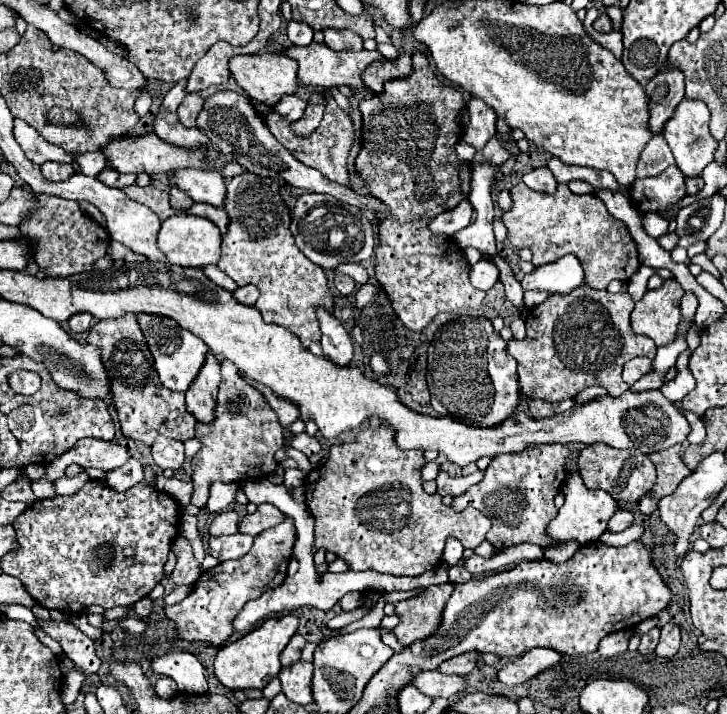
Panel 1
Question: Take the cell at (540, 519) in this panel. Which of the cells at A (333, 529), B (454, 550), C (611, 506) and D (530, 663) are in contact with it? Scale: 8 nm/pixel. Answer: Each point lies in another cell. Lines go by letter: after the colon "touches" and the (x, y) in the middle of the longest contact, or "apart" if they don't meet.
A: touches (477, 510)
B: apart
C: touches (548, 528)
D: apart

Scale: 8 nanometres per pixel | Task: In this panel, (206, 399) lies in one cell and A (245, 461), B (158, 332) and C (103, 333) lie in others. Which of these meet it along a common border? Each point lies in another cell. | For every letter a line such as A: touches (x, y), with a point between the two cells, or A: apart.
A: touches (216, 396)
B: touches (198, 374)
C: touches (188, 409)

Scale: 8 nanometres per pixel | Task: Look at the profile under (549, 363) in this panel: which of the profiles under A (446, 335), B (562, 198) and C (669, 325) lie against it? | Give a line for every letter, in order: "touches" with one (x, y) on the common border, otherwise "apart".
A: touches (516, 363)
B: touches (593, 288)
C: touches (638, 332)

